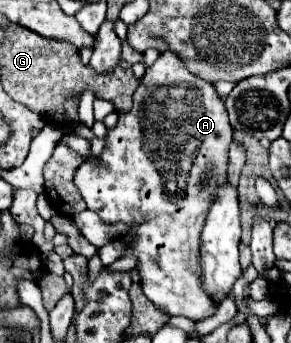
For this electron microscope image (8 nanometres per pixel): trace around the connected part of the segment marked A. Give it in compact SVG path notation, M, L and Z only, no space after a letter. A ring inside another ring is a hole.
M164 52L160 54L160 58L154 62L154 66L148 66L146 68L146 74L144 74L144 80L142 84L138 86L138 90L134 92L134 106L130 112L120 112L118 114L118 124L116 128L110 130L110 134L106 136L106 150L102 152L100 160L106 164L106 166L96 166L92 164L90 160L86 160L80 170L76 170L76 176L74 176L74 182L82 194L82 198L86 200L86 204L90 204L90 210L94 210L106 224L128 224L130 230L126 234L122 234L120 240L124 238L132 238L130 244L126 244L126 250L124 250L124 256L136 256L138 258L138 264L136 264L136 272L140 276L140 286L142 286L142 292L146 298L150 298L152 304L156 304L156 308L164 310L166 314L170 316L186 316L190 320L202 320L206 316L212 316L214 314L214 302L208 298L208 294L200 288L200 234L202 234L202 226L204 226L204 218L214 202L214 192L226 182L226 166L228 166L228 148L230 148L230 142L232 142L232 126L228 122L228 112L224 108L224 102L220 100L220 96L216 94L214 86L200 80L198 76L190 74L184 64L180 62L180 58L174 54L174 52ZM144 130L148 130L148 152L146 152L146 144L144 144Z

